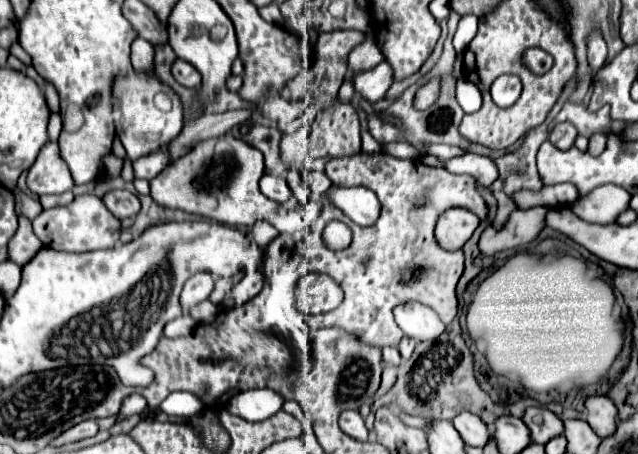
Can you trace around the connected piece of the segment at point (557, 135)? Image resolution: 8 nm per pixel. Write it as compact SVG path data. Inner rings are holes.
M558 123L552 133L550 133L550 141L558 147L558 149L570 149L574 145L578 131L574 129L574 125L570 123Z

